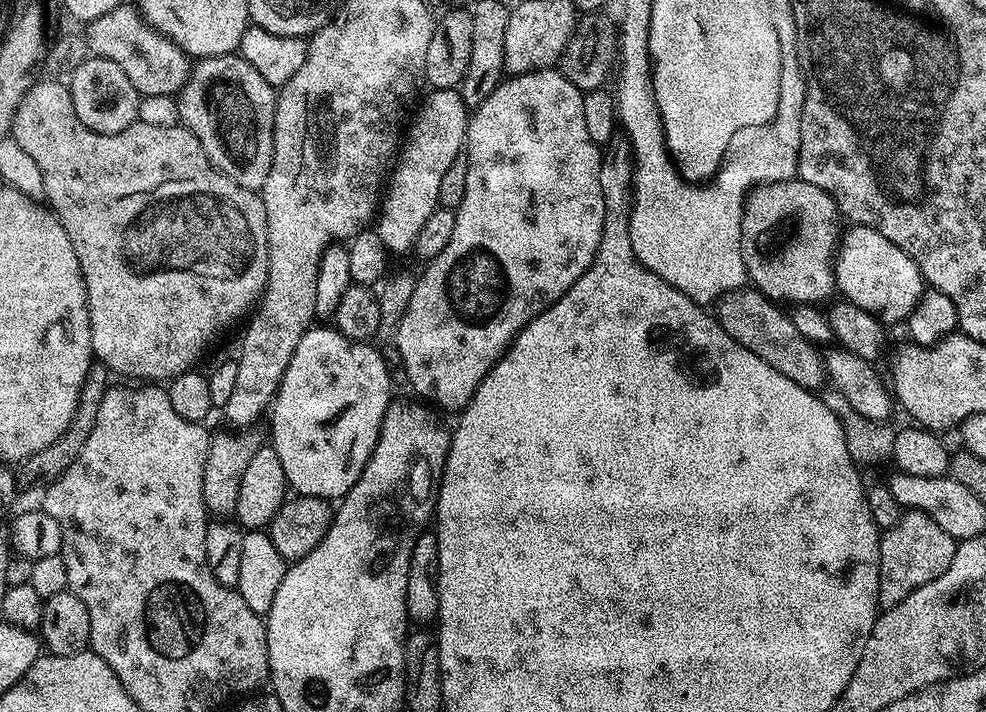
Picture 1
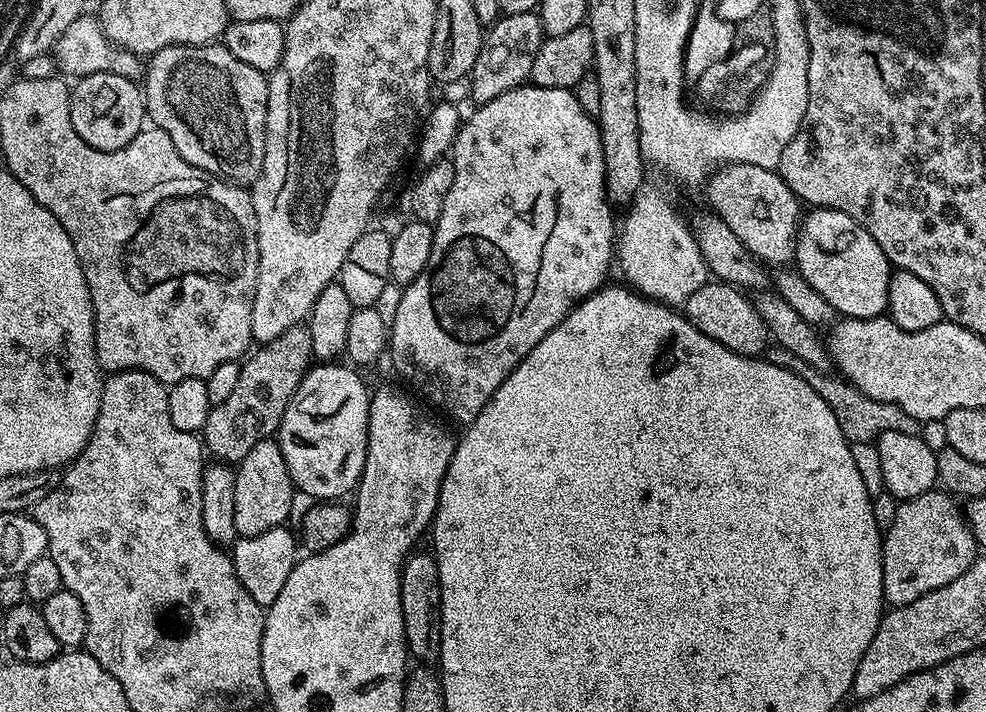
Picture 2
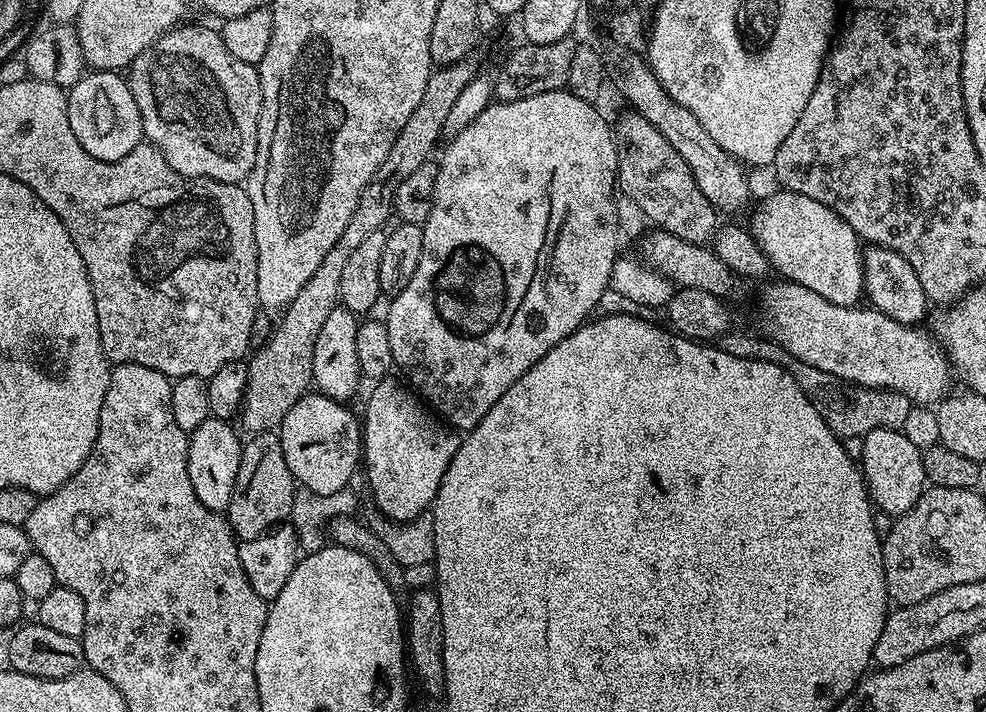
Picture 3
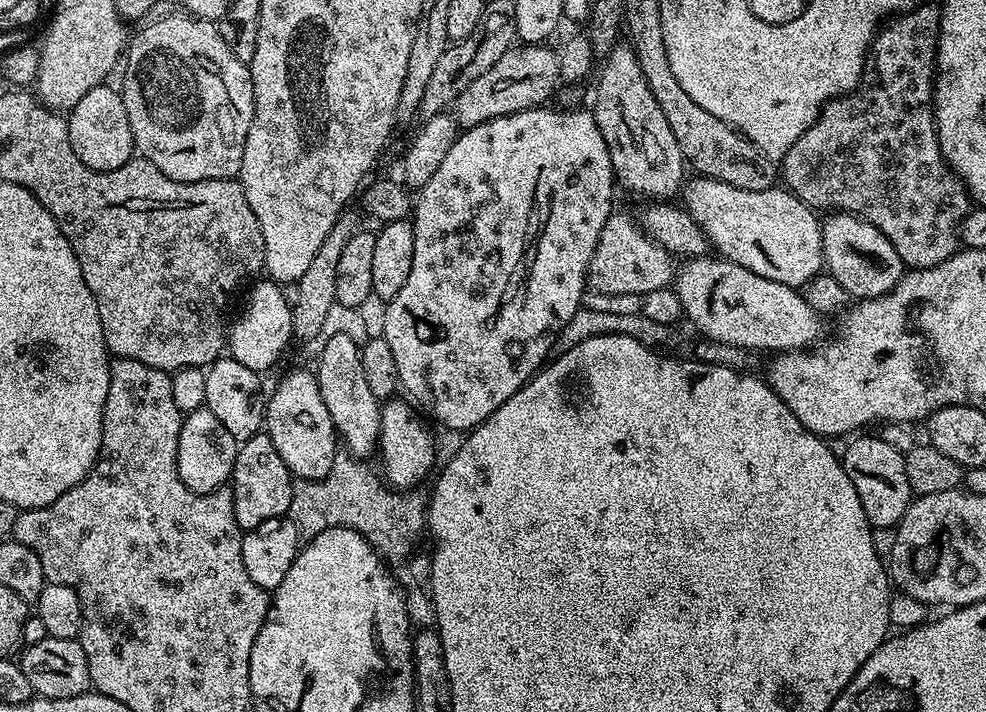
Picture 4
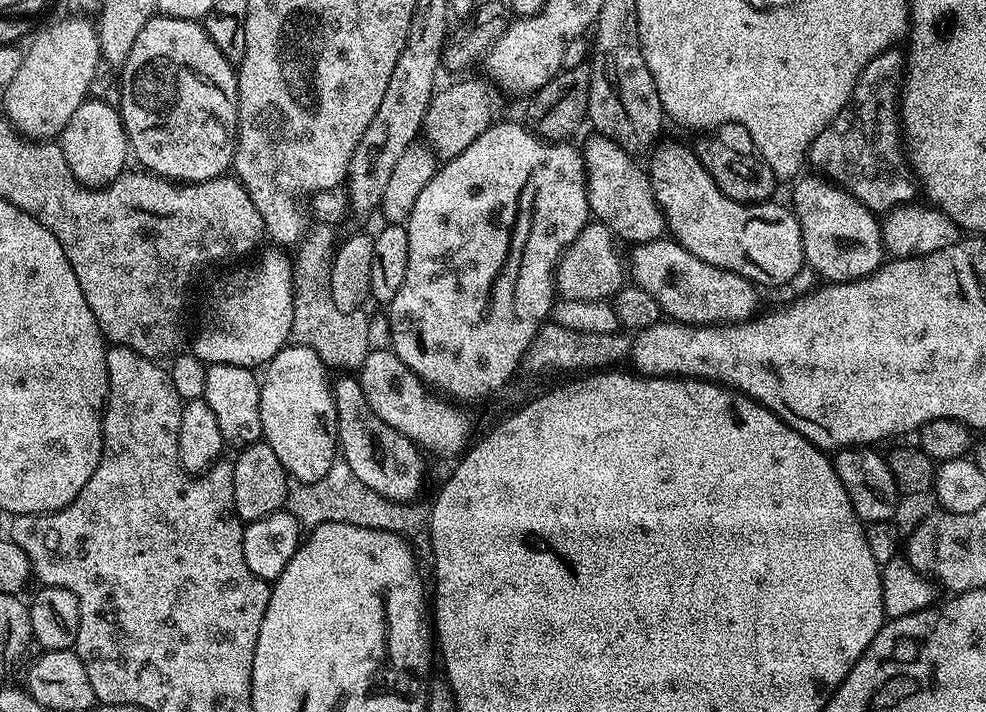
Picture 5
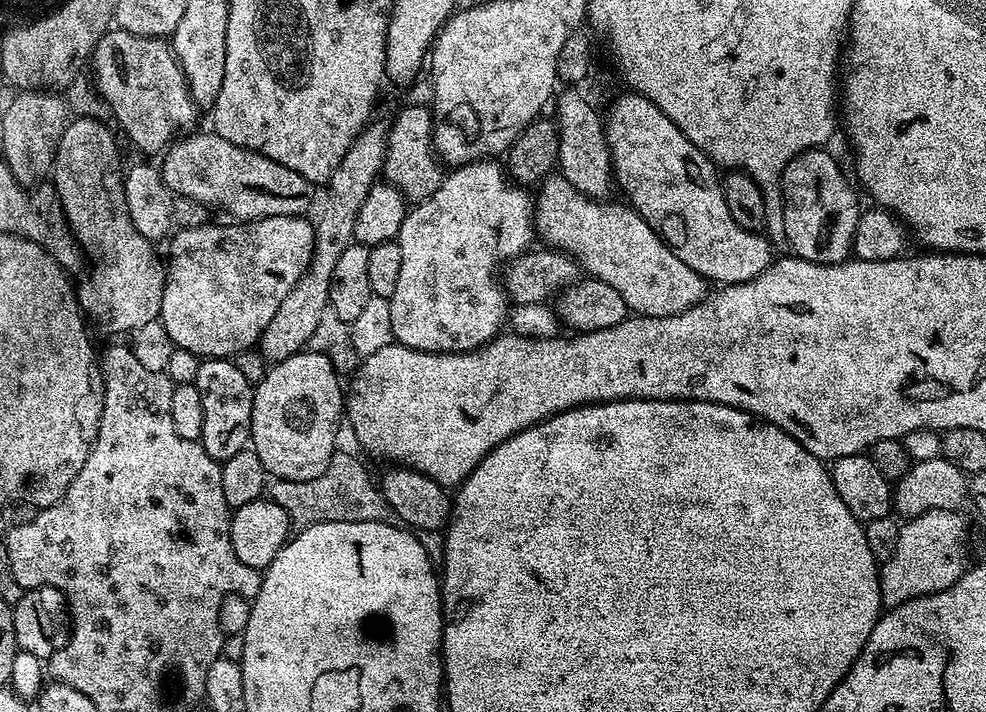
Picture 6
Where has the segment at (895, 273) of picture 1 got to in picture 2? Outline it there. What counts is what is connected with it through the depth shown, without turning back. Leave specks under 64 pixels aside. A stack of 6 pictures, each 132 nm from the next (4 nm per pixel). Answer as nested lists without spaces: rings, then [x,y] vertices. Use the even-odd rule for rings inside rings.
[[[812,208],[811,211],[799,221],[796,234],[796,254],[794,267],[797,272],[834,306],[834,310],[841,317],[853,316],[859,320],[869,320],[875,316],[883,316],[888,311],[888,283],[894,271],[889,264],[886,254],[882,254],[882,246],[870,238],[867,230],[850,214],[842,214],[833,208]]]

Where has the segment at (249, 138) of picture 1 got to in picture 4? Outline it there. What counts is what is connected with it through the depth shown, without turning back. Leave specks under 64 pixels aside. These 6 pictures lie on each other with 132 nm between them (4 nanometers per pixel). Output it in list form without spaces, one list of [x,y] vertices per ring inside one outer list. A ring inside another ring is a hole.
[[[179,14],[180,16],[164,16],[161,20],[156,20],[153,24],[148,24],[140,33],[131,37],[126,48],[126,63],[124,68],[124,88],[122,95],[126,106],[126,118],[130,118],[130,130],[132,131],[132,143],[135,151],[143,159],[148,160],[162,174],[166,174],[172,180],[177,180],[179,184],[193,184],[203,180],[230,180],[240,175],[240,163],[242,154],[246,146],[246,138],[250,134],[250,126],[254,118],[254,86],[252,85],[252,70],[249,65],[238,62],[226,46],[222,38],[219,27],[211,20],[198,20],[194,16]]]

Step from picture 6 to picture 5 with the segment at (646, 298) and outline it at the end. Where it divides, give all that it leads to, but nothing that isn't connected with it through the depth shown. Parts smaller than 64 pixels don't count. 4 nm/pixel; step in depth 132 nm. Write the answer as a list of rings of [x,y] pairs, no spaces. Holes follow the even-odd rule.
[[[671,238],[645,240],[637,243],[632,252],[630,276],[635,287],[646,290],[654,302],[658,302],[661,313],[677,324],[737,324],[757,311],[757,285],[730,270],[710,266],[702,258],[694,258],[690,250]]]

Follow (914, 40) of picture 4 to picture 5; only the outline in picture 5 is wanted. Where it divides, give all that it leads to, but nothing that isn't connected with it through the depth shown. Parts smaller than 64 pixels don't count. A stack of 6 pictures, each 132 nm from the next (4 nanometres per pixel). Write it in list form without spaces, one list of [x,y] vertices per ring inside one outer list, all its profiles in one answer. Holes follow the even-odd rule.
[[[889,50],[874,57],[861,74],[859,82],[848,105],[814,138],[812,149],[808,151],[808,160],[813,169],[819,170],[835,184],[858,198],[871,212],[887,214],[901,204],[907,204],[918,192],[917,185],[910,175],[905,153],[902,151],[902,133],[898,101],[902,91],[902,77],[906,71],[906,56],[903,51]]]

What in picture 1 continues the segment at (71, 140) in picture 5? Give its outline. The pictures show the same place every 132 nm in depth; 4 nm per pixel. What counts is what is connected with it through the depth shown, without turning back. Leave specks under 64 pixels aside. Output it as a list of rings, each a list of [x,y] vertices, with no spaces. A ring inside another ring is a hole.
[[[89,55],[82,66],[70,77],[72,89],[72,101],[78,118],[90,130],[98,134],[118,134],[126,130],[131,124],[137,123],[142,97],[134,90],[130,78],[122,74],[122,66],[118,66],[113,60],[107,60],[101,56]]]

